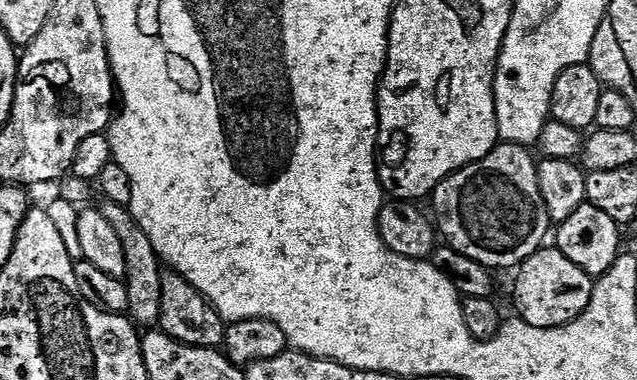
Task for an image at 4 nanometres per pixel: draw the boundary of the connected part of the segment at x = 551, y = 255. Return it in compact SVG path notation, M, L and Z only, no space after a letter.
M557 248L537 250L517 267L516 274L514 306L518 310L515 311L517 317L532 324L532 328L560 328L576 320L592 300L595 279L586 274L584 268L576 268Z

